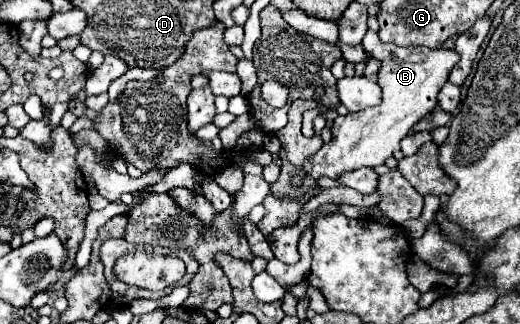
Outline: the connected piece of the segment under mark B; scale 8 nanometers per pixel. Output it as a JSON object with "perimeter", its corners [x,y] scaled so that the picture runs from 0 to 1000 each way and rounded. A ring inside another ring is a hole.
{"perimeter":[[[708,90],[696,127],[704,164],[735,188],[727,219],[727,256],[735,269],[735,318],[700,343],[669,349],[662,361],[646,361],[638,386],[638,429],[623,441],[596,491],[588,491],[581,528],[581,552],[562,546],[558,571],[577,577],[588,534],[608,559],[615,546],[650,552],[658,534],[692,522],[692,515],[727,515],[735,509],[758,466],[769,466],[769,435],[788,410],[792,386],[804,367],[819,361],[835,330],[835,299],[862,250],[862,225],[881,194],[877,157],[858,151],[823,151],[823,145],[765,145],[758,133],[735,133],[727,102]]]}

